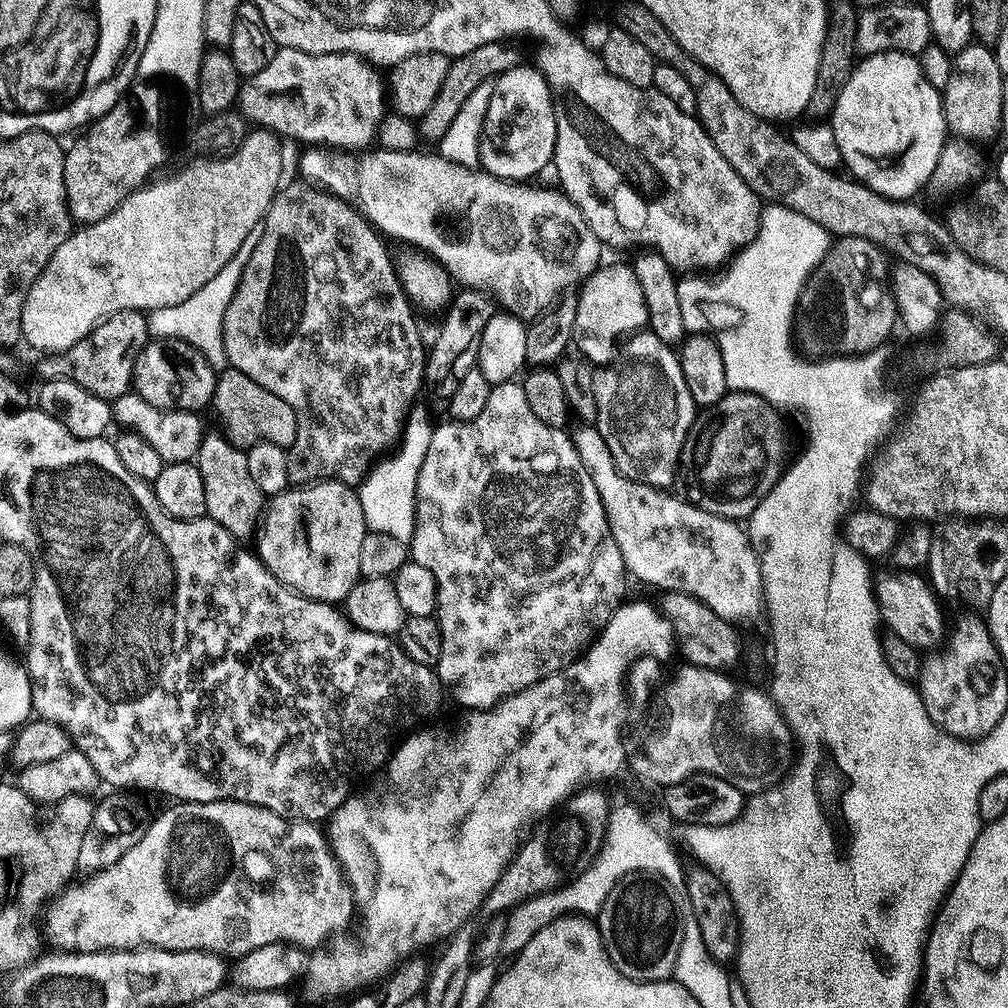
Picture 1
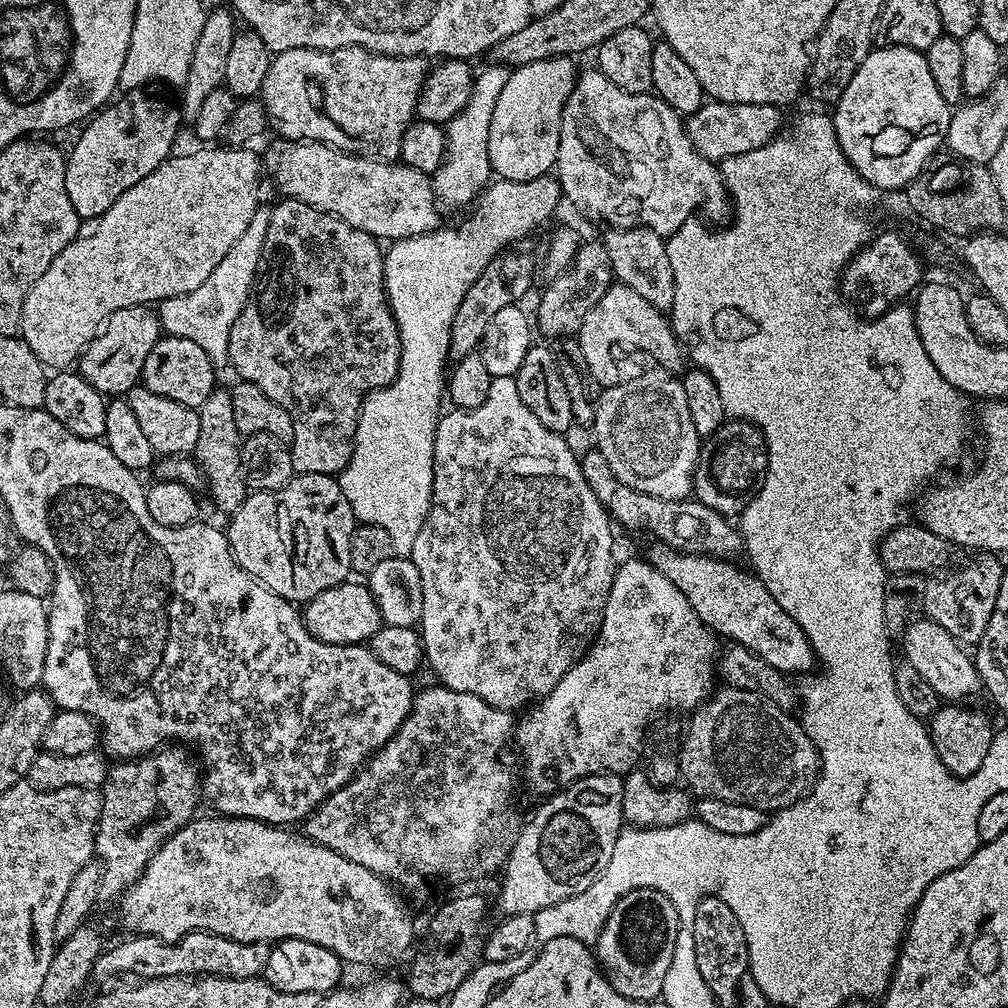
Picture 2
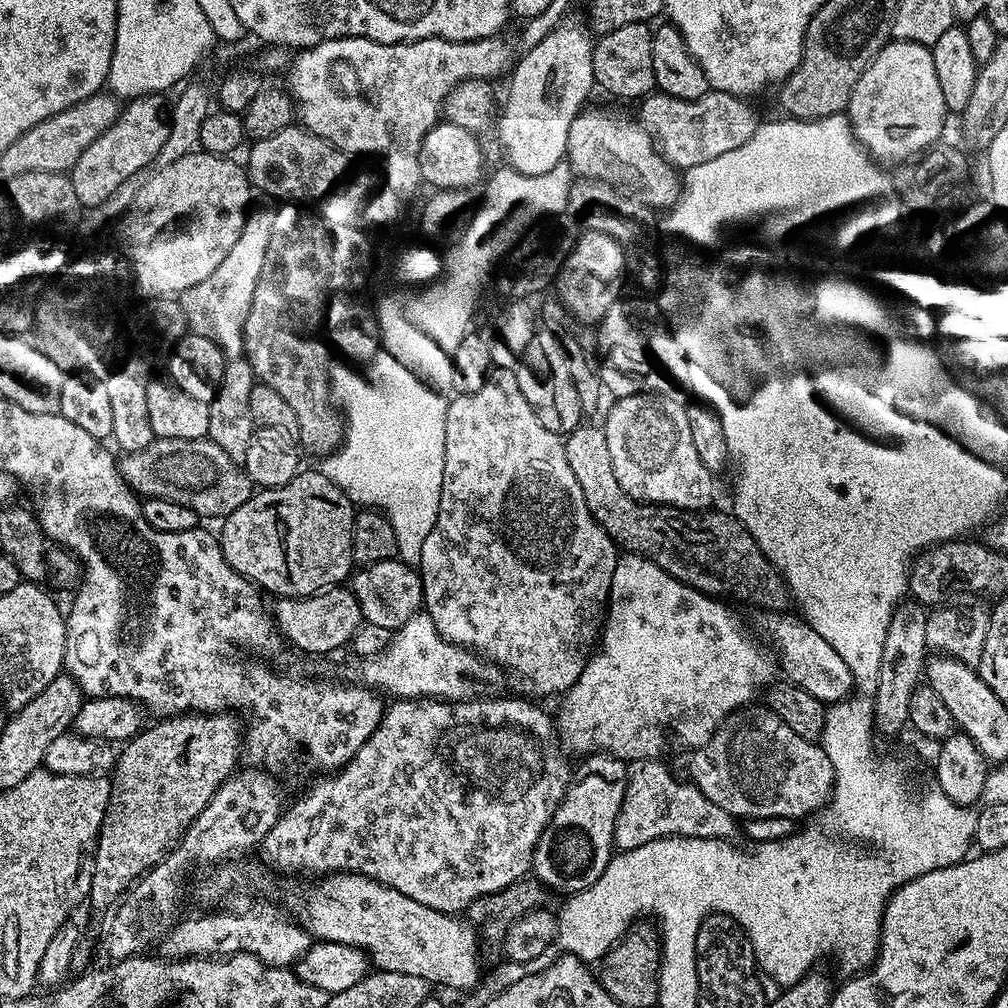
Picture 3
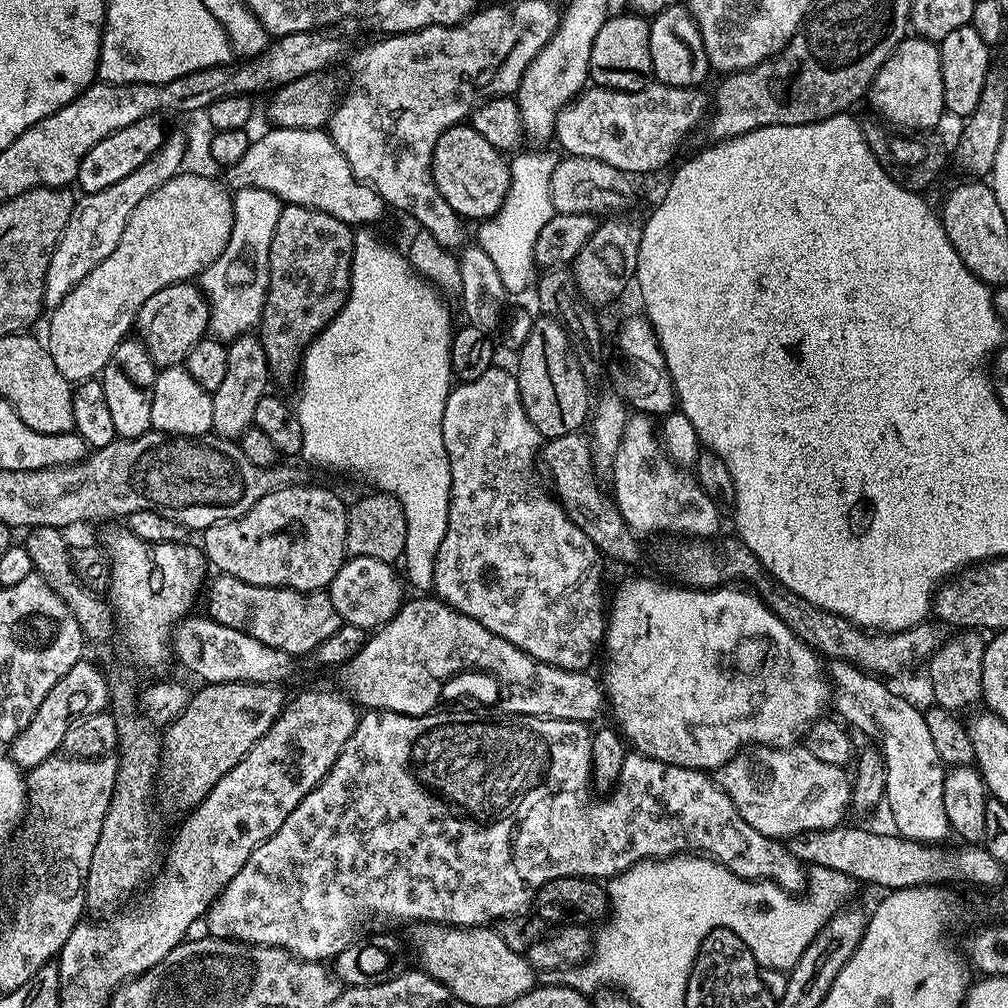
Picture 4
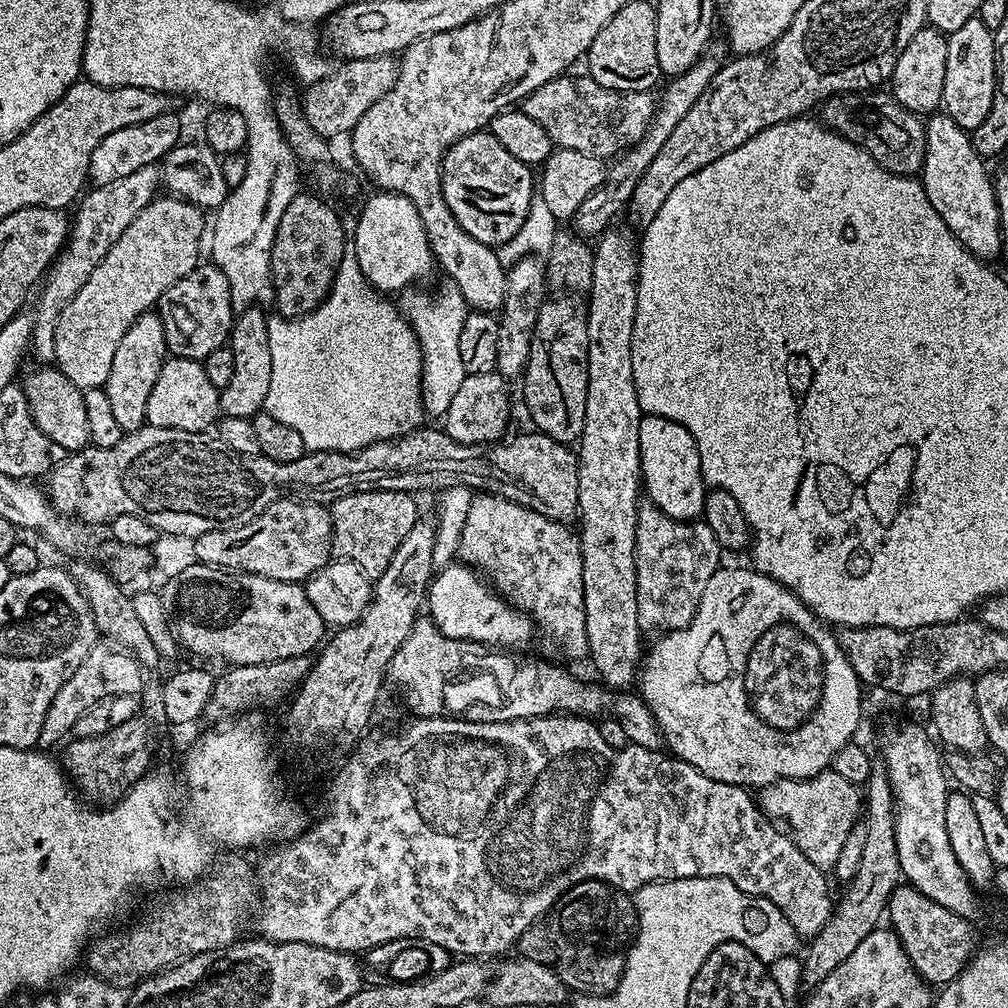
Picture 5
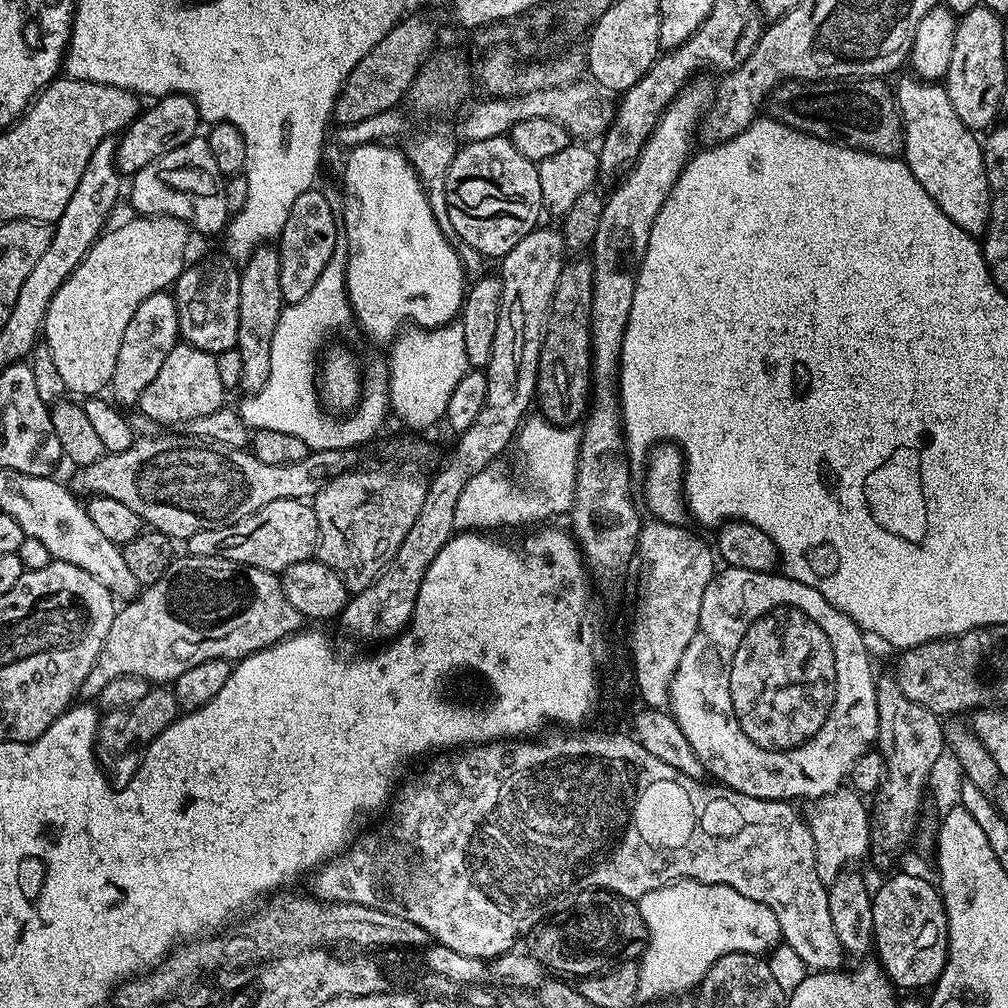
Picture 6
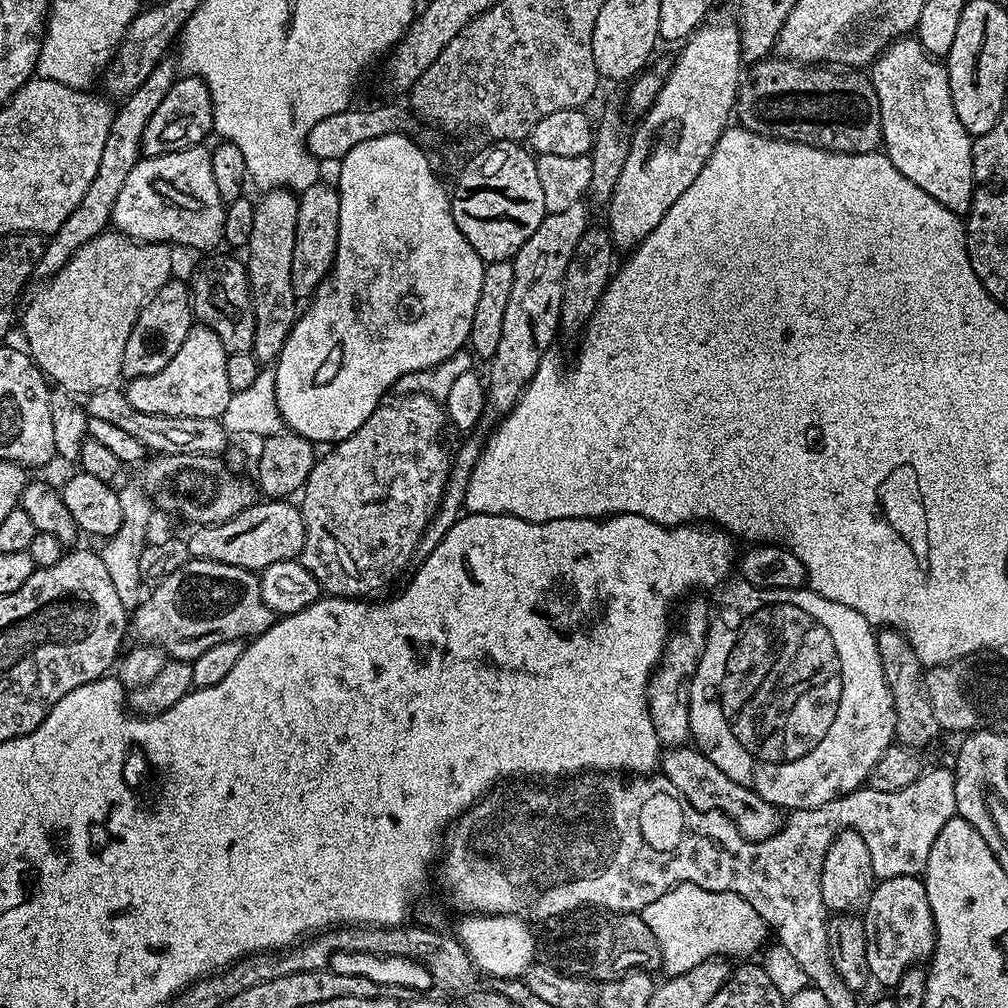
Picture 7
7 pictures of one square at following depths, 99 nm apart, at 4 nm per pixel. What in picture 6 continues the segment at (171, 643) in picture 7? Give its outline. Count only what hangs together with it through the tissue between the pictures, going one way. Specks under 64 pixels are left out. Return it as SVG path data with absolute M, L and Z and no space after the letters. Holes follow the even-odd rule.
M181 556L173 559L156 582L145 587L135 600L127 601L117 611L114 622L110 622L110 634L106 634L106 642L90 674L86 676L86 682L82 682L79 690L81 697L99 697L106 682L114 682L114 678L123 676L141 676L146 681L164 686L186 674L190 666L198 666L198 662L239 662L301 631L300 612L294 610L294 606L290 606L290 598L286 598L277 573L267 572L258 566L246 566L233 560L224 560L221 556Z

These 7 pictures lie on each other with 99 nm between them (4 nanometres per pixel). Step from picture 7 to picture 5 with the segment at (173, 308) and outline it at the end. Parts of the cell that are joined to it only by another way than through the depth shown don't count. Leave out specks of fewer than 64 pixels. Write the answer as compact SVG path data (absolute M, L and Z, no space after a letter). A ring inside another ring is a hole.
M149 310L142 313L118 343L109 377L103 387L106 398L110 398L110 407L116 421L122 425L124 432L145 427L146 402L150 402L150 390L154 390L154 382L158 382L158 370L162 370L168 355L166 330L162 326L159 311Z

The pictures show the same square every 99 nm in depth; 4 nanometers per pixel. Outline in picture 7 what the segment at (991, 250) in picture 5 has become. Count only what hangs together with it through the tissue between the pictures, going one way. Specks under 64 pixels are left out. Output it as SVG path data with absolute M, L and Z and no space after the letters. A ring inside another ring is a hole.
M915 38L895 40L877 60L870 65L870 79L878 94L878 106L882 114L882 151L885 156L914 182L922 186L930 198L934 198L946 210L966 214L972 209L972 194L977 177L972 165L972 141L968 131L958 122L954 110L954 98L950 94L947 67L937 57L930 56Z

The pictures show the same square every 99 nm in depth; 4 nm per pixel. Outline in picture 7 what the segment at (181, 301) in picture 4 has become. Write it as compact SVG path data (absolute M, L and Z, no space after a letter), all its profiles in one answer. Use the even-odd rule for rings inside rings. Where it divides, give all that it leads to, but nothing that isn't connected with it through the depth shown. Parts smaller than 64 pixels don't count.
M212 256L190 279L192 290L192 315L199 323L204 324L218 338L222 338L222 346L230 352L251 352L254 342L254 302L248 281L248 266L243 259L235 260L232 256Z

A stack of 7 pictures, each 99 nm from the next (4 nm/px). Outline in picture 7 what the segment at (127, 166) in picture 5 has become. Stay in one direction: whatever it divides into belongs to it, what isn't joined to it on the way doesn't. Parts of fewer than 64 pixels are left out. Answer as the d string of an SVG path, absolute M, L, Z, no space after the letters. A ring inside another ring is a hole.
M181 75L173 82L166 98L159 103L158 110L151 115L142 132L141 153L145 157L161 156L178 150L194 148L205 143L204 139L213 135L212 99L206 82L196 76Z

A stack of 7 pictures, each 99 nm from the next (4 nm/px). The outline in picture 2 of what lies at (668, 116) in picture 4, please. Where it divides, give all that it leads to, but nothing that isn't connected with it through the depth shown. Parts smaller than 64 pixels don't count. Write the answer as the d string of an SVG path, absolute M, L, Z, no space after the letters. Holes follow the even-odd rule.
M706 102L702 107L687 117L686 127L688 137L692 139L693 146L708 160L722 162L738 154L746 154L750 150L758 150L777 139L780 128L781 109L774 104L721 104L719 102Z

